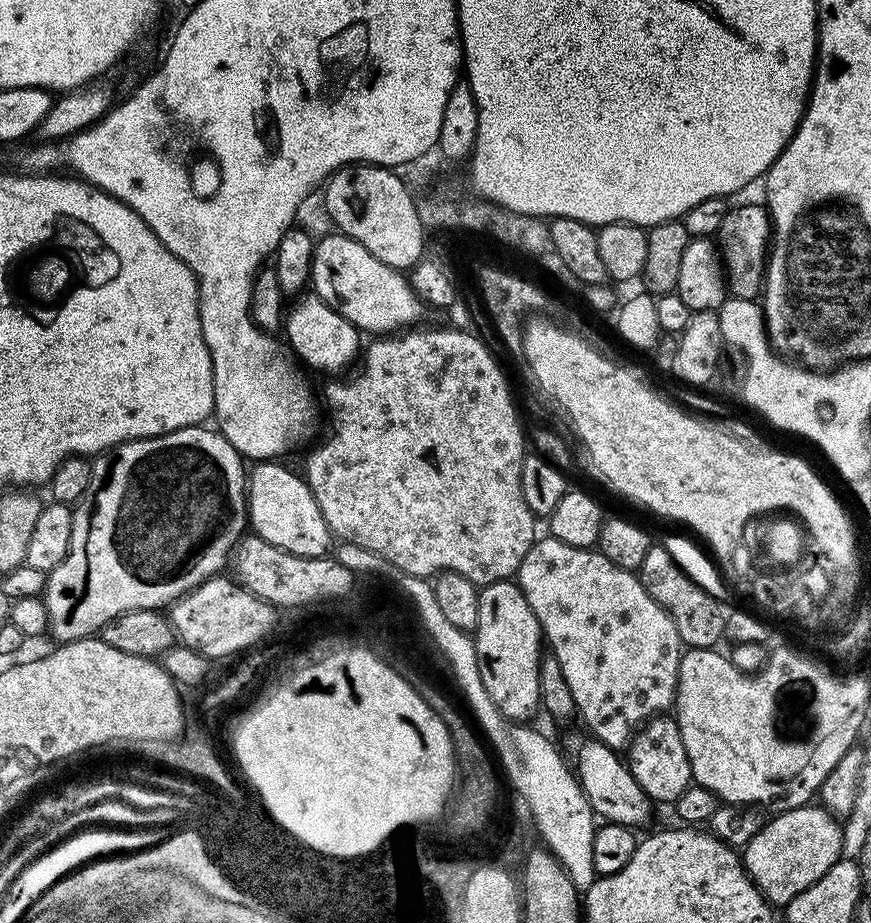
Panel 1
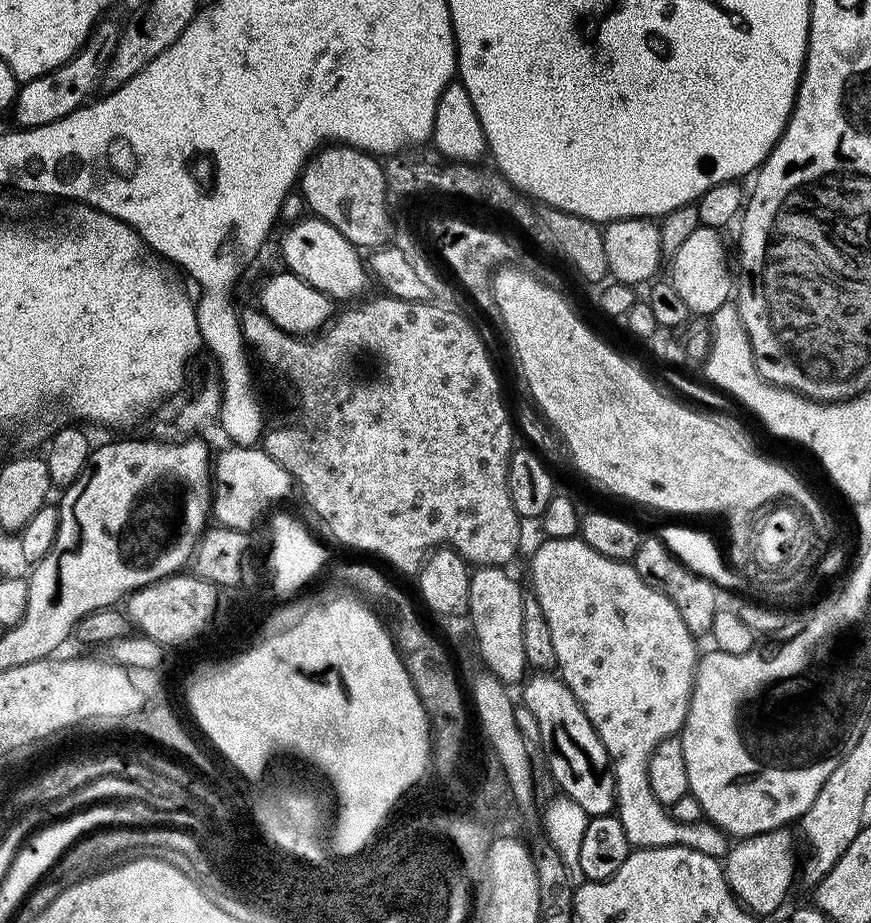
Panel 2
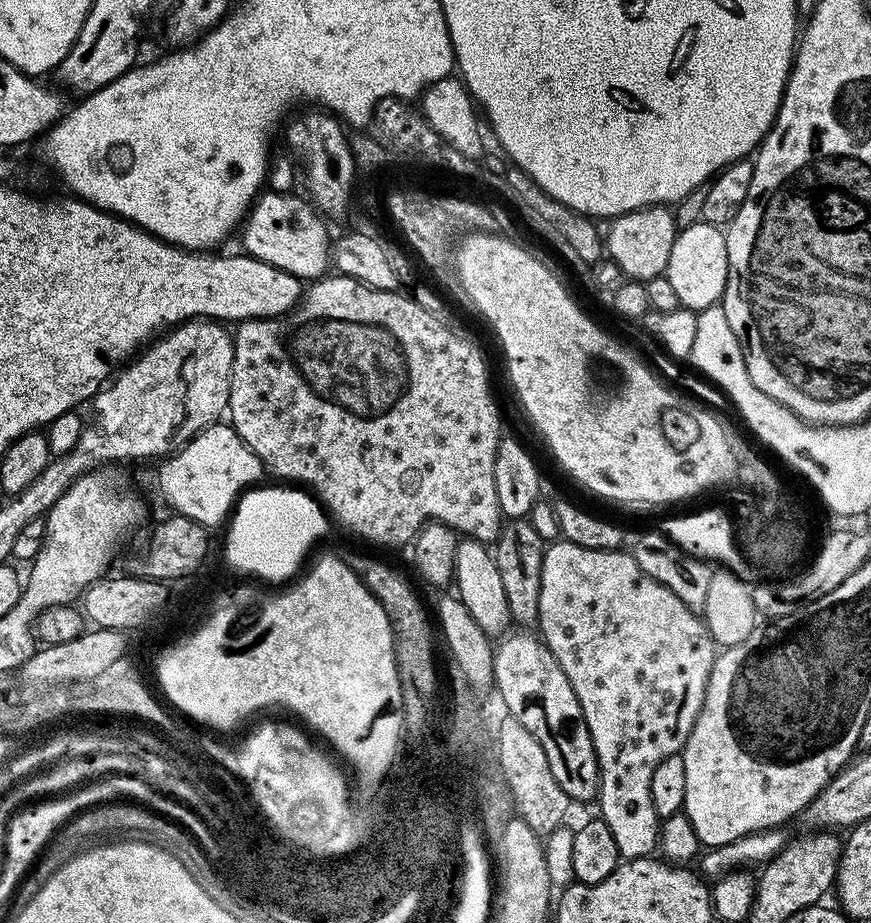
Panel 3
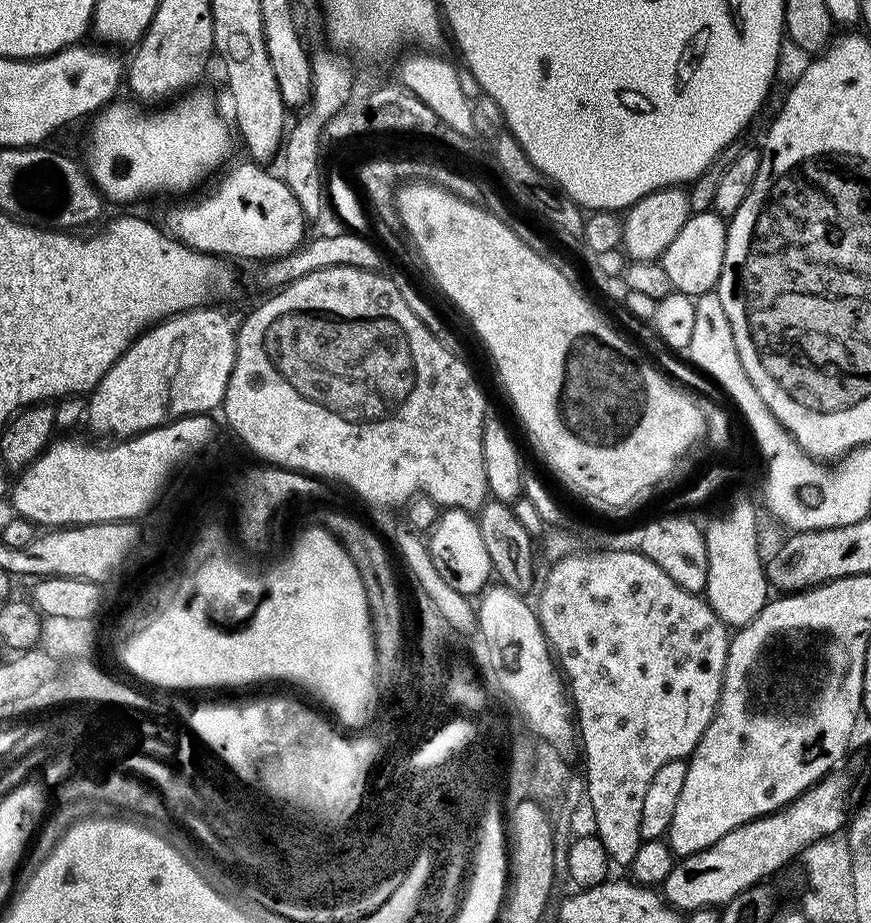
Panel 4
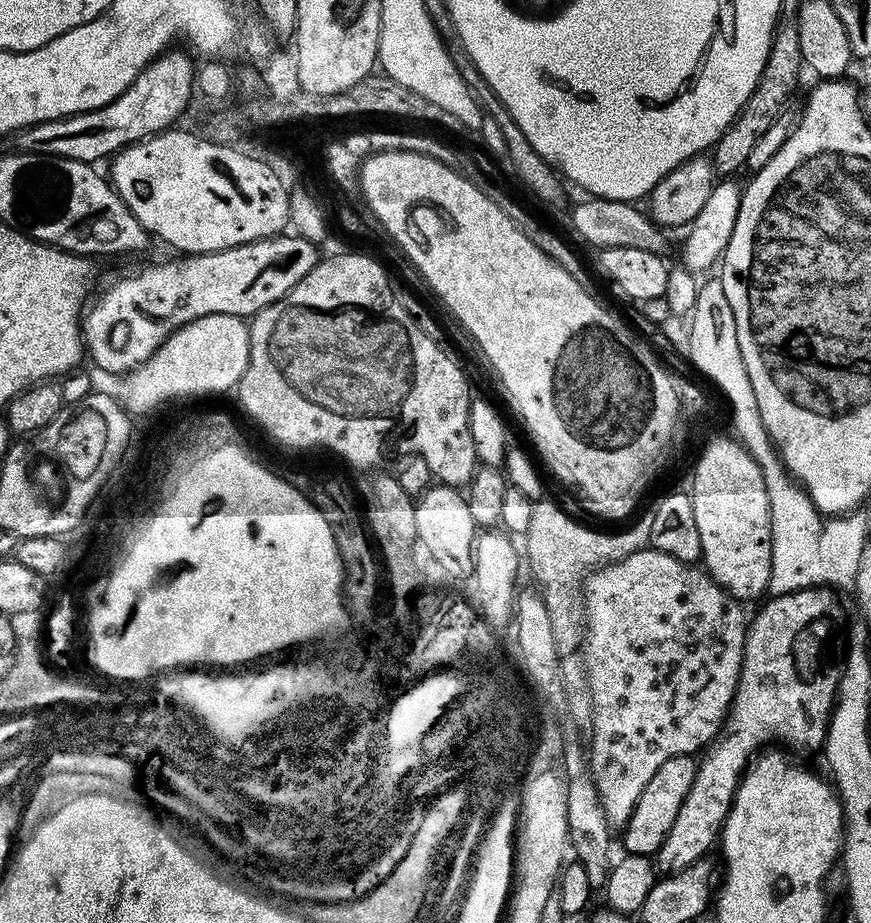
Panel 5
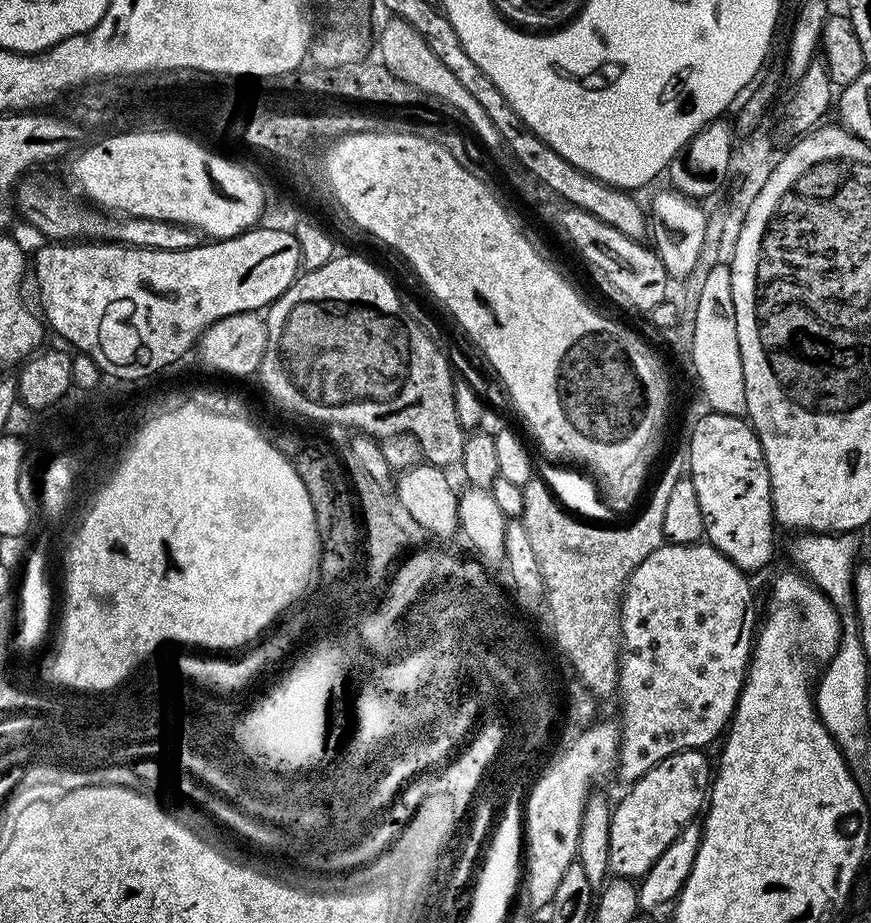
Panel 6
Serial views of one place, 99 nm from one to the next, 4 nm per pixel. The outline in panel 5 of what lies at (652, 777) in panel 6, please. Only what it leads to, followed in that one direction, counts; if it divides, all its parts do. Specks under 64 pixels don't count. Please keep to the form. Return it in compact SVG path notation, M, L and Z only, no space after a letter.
M695 755L670 758L670 762L662 762L662 766L658 766L658 774L654 774L654 778L650 778L650 786L642 790L642 798L638 798L638 806L634 806L634 814L622 830L625 853L651 857L660 849L662 842L666 842L666 834L670 834L674 818L678 818L678 810L682 810L682 802L686 802L690 786L694 786L697 767Z

